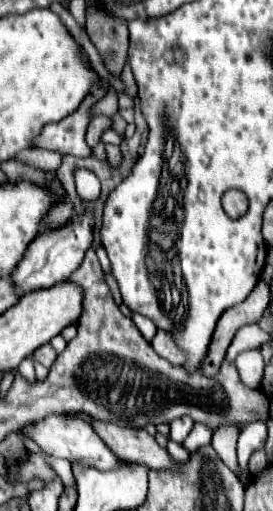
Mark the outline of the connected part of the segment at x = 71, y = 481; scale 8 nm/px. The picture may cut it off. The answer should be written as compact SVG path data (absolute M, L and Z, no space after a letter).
M43 455L45 461L55 469L58 476L61 478L65 487L71 487L76 484L75 478L71 470L71 463L65 459L56 459L49 457L48 455Z

